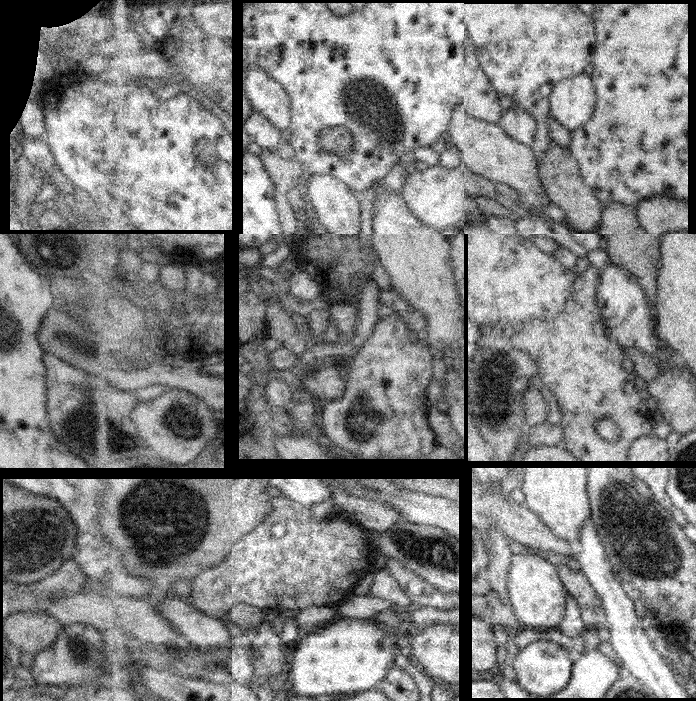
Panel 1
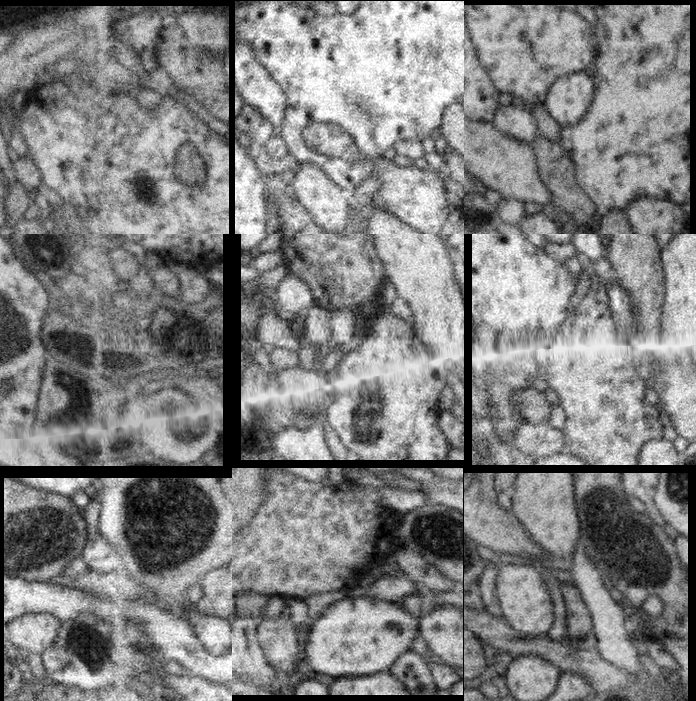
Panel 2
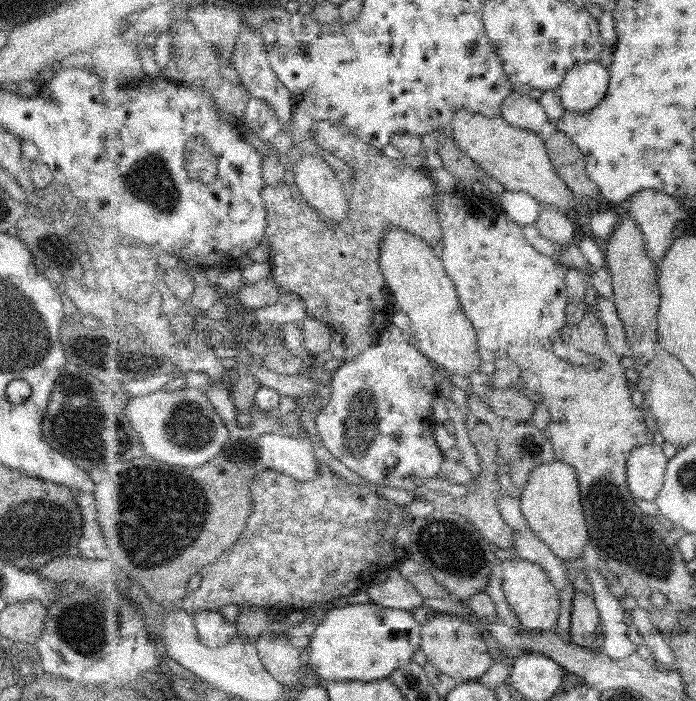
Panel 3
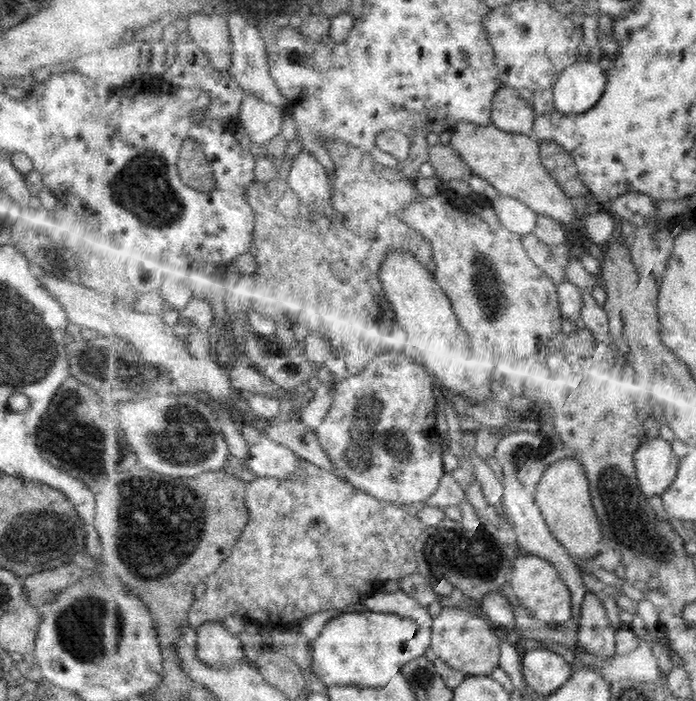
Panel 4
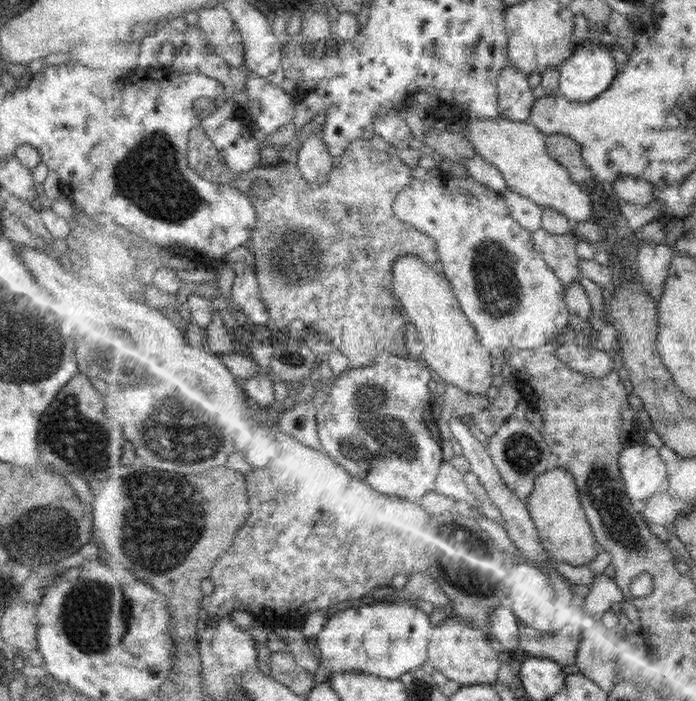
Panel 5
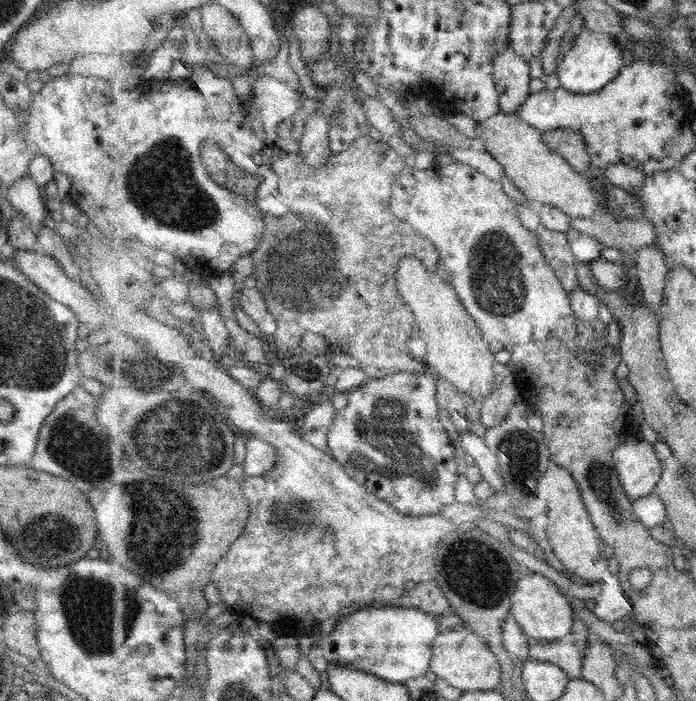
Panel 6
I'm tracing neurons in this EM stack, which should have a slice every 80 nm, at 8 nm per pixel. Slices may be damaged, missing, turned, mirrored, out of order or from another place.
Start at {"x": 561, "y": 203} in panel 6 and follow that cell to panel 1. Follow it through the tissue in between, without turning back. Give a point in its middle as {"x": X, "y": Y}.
{"x": 486, "y": 148}

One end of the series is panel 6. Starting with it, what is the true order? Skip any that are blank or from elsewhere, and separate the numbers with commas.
6, 5, 4, 3, 2, 1

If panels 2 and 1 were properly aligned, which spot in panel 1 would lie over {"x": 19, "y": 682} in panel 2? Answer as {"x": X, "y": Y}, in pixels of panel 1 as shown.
{"x": 14, "y": 684}

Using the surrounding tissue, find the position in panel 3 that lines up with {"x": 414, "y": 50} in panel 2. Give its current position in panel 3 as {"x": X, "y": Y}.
{"x": 416, "y": 50}

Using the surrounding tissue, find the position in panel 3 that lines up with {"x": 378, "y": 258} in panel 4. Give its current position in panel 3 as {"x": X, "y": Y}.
{"x": 387, "y": 251}

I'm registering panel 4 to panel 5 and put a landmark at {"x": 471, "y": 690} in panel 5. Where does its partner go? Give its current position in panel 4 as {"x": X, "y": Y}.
{"x": 476, "y": 680}

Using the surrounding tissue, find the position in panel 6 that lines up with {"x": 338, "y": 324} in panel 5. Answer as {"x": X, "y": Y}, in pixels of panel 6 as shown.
{"x": 349, "y": 335}

